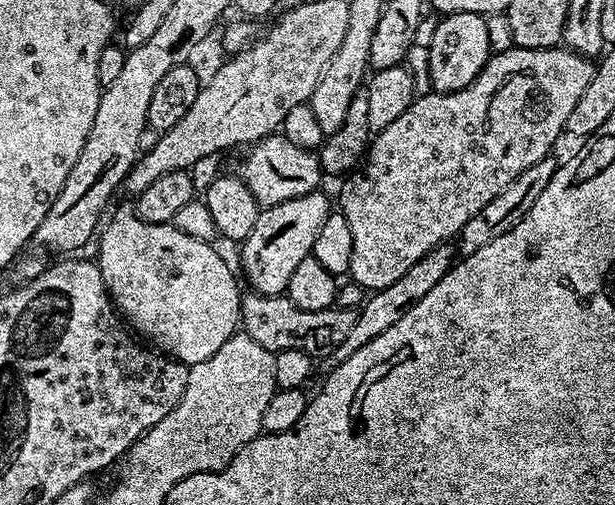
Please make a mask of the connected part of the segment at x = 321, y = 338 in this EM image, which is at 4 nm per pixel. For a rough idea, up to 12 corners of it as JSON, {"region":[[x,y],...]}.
{"region":[[288,295],[241,297],[240,327],[274,354],[330,356],[354,309],[299,310]]}

